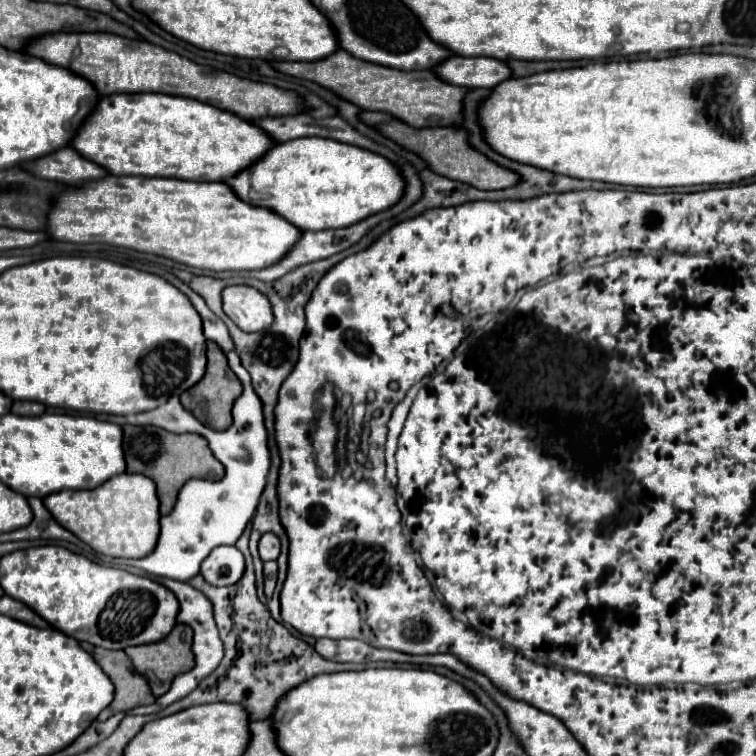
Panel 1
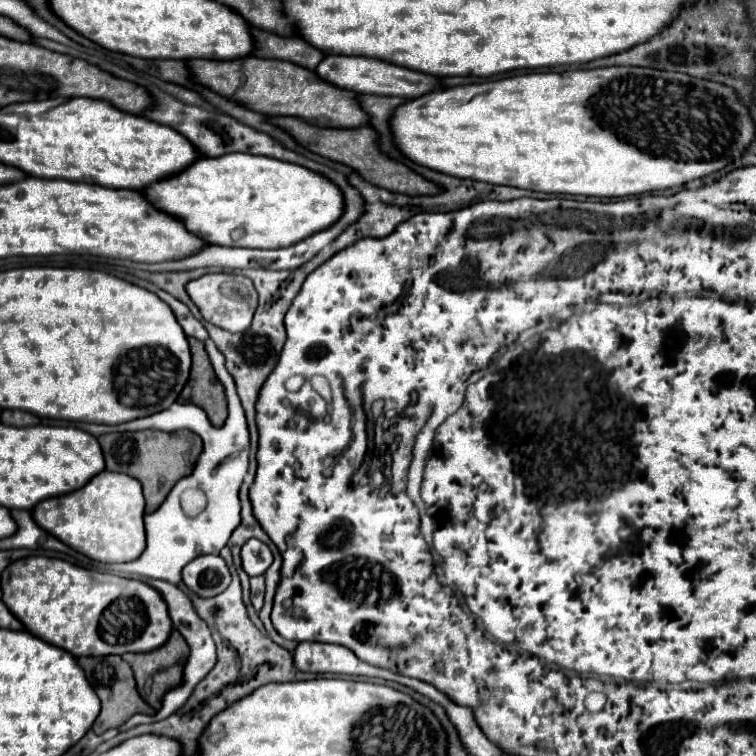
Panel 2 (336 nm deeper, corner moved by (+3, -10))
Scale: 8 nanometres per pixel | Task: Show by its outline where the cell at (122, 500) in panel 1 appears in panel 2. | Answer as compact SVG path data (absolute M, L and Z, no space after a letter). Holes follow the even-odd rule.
M103 470L93 476L85 488L37 504L33 508L33 520L49 534L93 560L131 562L137 560L145 550L143 510L145 500L141 484L131 476Z

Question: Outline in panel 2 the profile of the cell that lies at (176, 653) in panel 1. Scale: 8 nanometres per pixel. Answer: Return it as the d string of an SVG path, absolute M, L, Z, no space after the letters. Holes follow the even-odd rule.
M173 630L165 646L157 648L155 652L149 652L149 654L125 654L123 660L129 662L131 668L133 668L133 672L135 672L135 680L137 680L137 690L139 690L139 694L141 694L155 710L159 710L165 692L171 690L171 688L175 688L175 686L181 682L181 678L183 678L183 664L185 664L187 656L189 656L189 646L187 646L185 638L183 638L177 630Z

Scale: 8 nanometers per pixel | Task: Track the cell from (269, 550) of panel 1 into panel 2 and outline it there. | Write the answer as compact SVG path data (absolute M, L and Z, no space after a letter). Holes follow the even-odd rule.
M247 540L241 550L241 558L243 558L243 570L249 576L265 574L265 570L273 562L271 550L261 540Z

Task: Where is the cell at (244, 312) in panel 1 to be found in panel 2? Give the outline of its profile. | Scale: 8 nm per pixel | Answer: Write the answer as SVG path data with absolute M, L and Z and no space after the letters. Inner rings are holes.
M205 274L189 282L187 292L207 322L229 332L245 332L251 326L253 314L257 310L257 292L249 278L235 280L233 274Z

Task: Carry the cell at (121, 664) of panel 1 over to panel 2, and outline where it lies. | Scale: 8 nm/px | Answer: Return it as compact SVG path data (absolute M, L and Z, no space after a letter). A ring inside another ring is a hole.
M103 656L103 658L79 658L79 666L85 670L89 684L95 688L99 700L101 700L101 714L97 716L93 730L97 734L109 730L109 728L119 728L123 726L133 714L155 714L155 710L139 696L135 688L135 678L131 666L121 658L121 656Z

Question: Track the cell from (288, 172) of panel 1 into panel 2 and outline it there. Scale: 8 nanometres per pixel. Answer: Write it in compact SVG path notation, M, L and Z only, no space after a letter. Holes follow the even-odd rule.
M241 152L225 154L219 158L201 158L185 172L181 172L181 176L175 176L173 180L161 180L161 184L145 188L143 192L147 194L147 200L151 200L157 208L163 208L163 212L181 218L191 232L199 234L209 244L219 246L287 248L289 244L297 244L297 240L305 240L305 236L313 236L313 232L321 232L333 226L333 220L339 220L339 216L345 212L343 192L323 174L293 162ZM239 226L243 226L245 236L241 240L233 240L231 230Z

